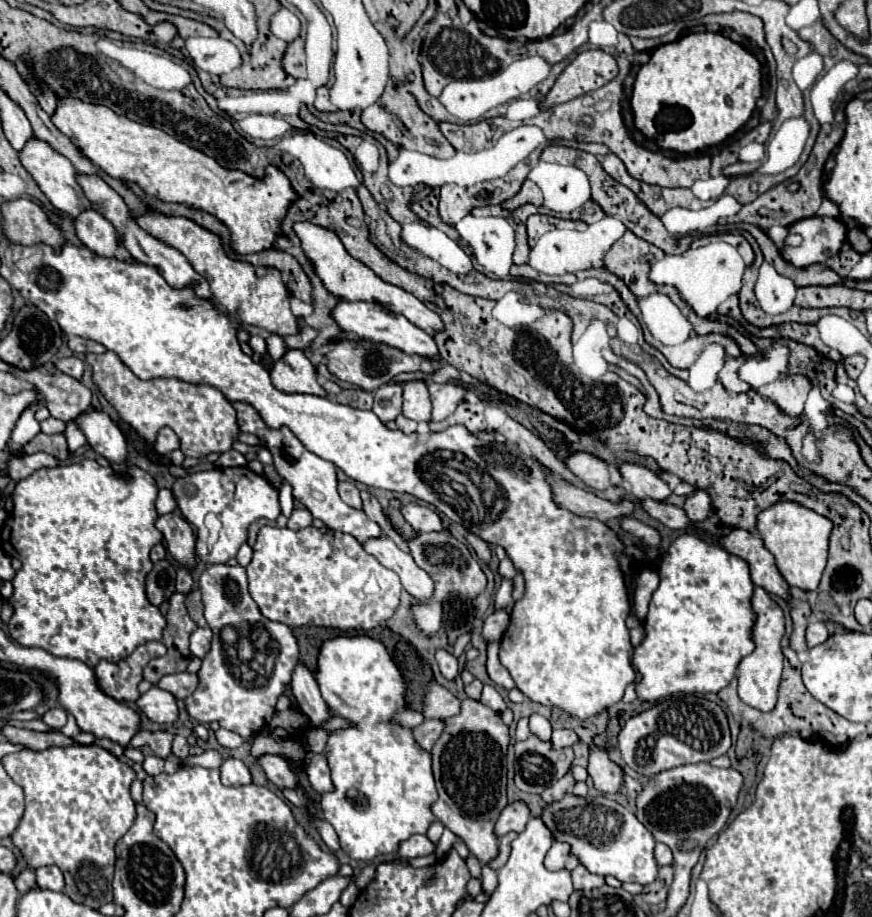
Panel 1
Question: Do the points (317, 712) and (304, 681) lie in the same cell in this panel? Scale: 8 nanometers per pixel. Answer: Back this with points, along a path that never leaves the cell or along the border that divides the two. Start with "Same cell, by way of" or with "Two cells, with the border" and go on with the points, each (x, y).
Same cell, by way of (308, 697)

